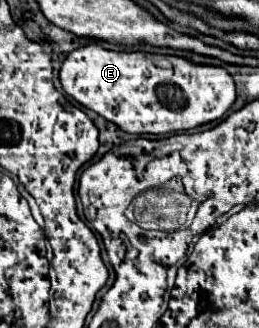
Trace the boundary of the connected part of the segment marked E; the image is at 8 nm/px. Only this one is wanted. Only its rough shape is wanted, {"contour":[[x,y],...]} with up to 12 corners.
{"contour":[[69,53],[75,101],[133,135],[183,133],[235,103],[223,67]]}

